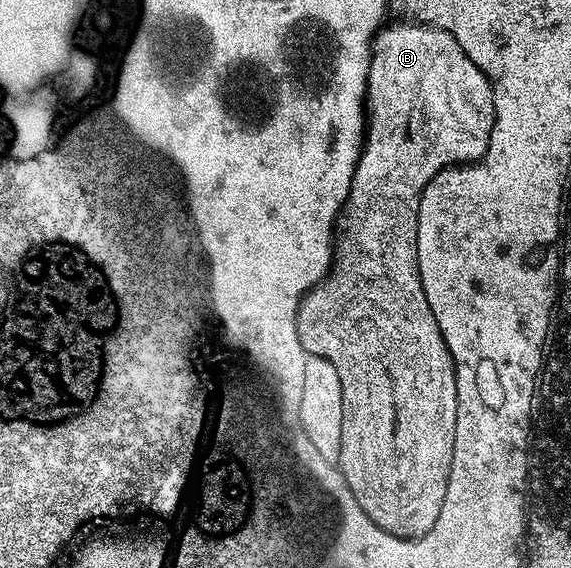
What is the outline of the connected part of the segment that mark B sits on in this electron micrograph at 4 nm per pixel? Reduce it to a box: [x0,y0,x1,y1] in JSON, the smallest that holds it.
[295,21,495,541]

